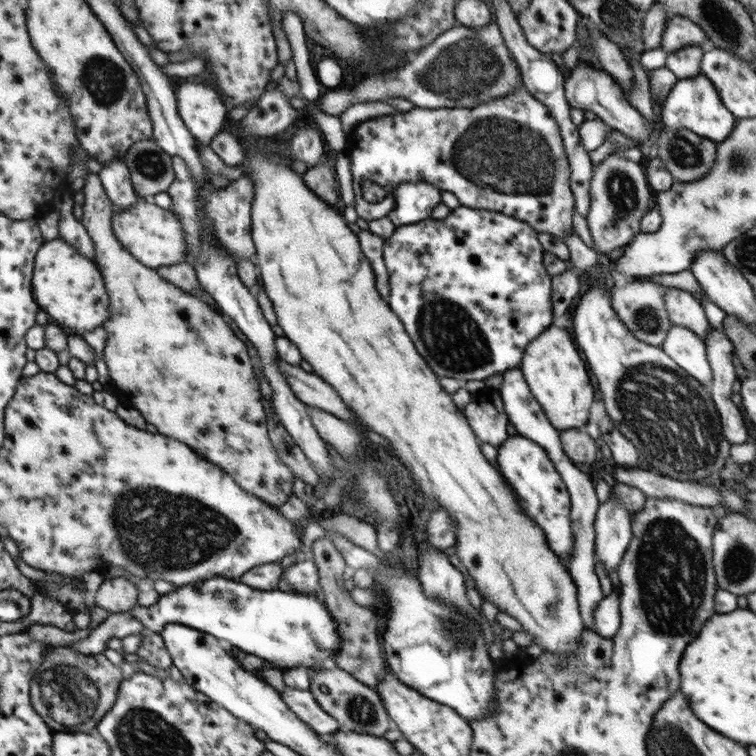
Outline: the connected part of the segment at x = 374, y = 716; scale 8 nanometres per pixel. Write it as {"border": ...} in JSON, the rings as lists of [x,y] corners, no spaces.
{"border":[[[330,665],[313,673],[309,690],[320,707],[338,721],[342,732],[383,737],[393,726],[378,692],[341,668]]]}

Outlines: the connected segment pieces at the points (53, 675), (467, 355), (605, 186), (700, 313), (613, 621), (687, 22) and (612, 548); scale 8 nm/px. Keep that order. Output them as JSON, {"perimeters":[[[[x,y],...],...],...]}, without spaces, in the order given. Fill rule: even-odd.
{"perimeters":[[[[70,646],[46,648],[44,660],[30,680],[30,703],[55,732],[66,728],[70,732],[92,732],[106,712],[113,708],[122,681],[120,666],[110,662],[103,653],[82,654]]],[[[458,206],[443,219],[424,219],[416,224],[404,225],[396,228],[390,238],[385,240],[383,249],[384,263],[390,276],[391,294],[387,297],[387,304],[392,312],[402,321],[406,332],[412,339],[418,354],[425,360],[426,365],[439,378],[454,378],[461,382],[468,380],[486,380],[500,373],[520,367],[525,348],[543,330],[553,322],[552,311],[552,283],[542,264],[544,248],[538,240],[538,232],[529,224],[516,220],[513,216],[489,210]]],[[[610,155],[593,167],[589,186],[591,205],[586,220],[596,252],[616,254],[641,232],[641,220],[649,211],[652,196],[648,186],[640,164],[629,158]]],[[[668,286],[664,299],[668,318],[672,324],[689,328],[705,342],[710,324],[702,304],[696,300],[695,295]]],[[[612,591],[596,605],[594,622],[593,628],[590,628],[593,637],[610,638],[618,632],[621,625],[618,593]]],[[[668,16],[666,30],[661,39],[661,48],[669,55],[689,46],[700,45],[708,40],[700,26],[685,16]]],[[[615,492],[595,516],[595,556],[609,573],[617,568],[631,541],[631,514],[617,502]]]]}

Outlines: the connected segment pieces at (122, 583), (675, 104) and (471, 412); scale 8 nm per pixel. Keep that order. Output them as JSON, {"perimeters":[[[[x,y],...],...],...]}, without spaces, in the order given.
{"perimeters":[[[[105,576],[95,596],[95,606],[100,606],[110,613],[123,613],[132,610],[138,604],[137,587],[126,577]]],[[[701,72],[692,78],[677,79],[663,104],[661,120],[664,127],[687,128],[698,136],[721,143],[733,131],[737,118],[724,106],[714,83]]],[[[486,387],[478,391],[463,412],[481,443],[499,446],[509,437],[506,426],[510,422],[498,390]]]]}

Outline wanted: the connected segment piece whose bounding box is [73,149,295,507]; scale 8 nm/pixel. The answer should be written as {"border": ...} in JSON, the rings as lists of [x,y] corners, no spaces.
{"border":[[[79,149],[73,156],[73,163],[78,164],[81,159],[86,161],[90,171],[85,176],[80,221],[94,244],[94,263],[105,282],[110,300],[109,317],[103,324],[107,332],[103,359],[111,380],[108,391],[118,398],[120,405],[139,410],[146,422],[154,424],[159,433],[186,443],[199,457],[226,471],[246,492],[256,495],[270,506],[280,507],[293,494],[295,476],[280,459],[268,437],[267,412],[246,343],[236,337],[221,313],[161,278],[156,269],[137,262],[121,246],[112,232],[114,206],[105,193],[99,173],[92,160]]]}

